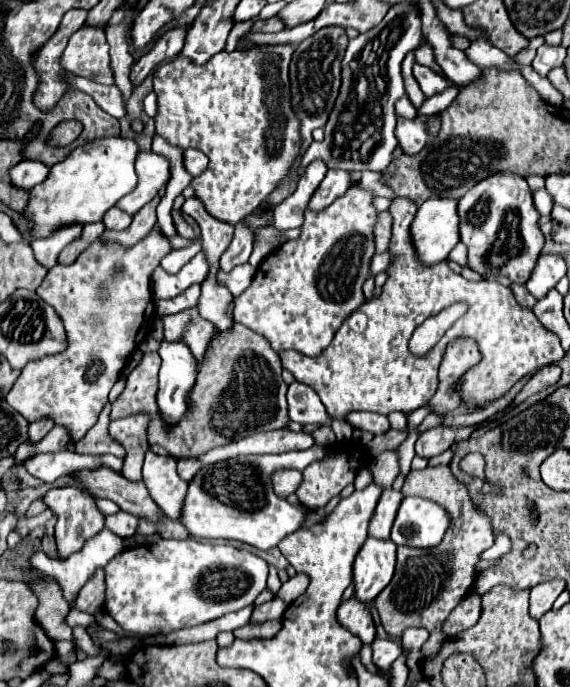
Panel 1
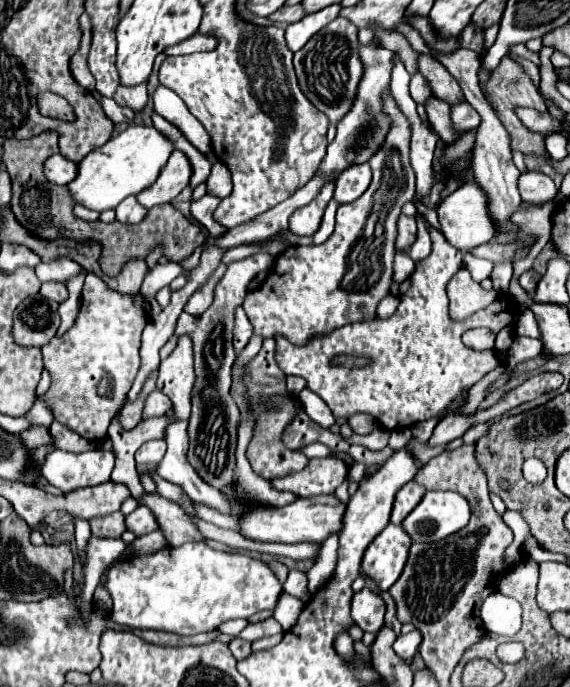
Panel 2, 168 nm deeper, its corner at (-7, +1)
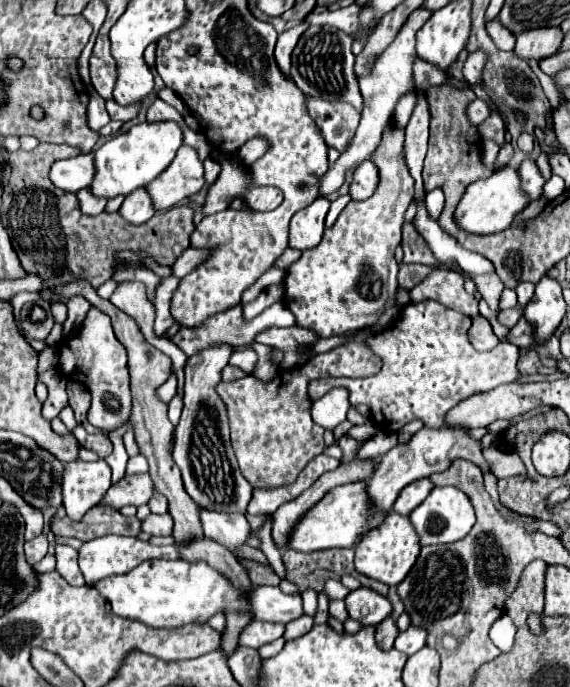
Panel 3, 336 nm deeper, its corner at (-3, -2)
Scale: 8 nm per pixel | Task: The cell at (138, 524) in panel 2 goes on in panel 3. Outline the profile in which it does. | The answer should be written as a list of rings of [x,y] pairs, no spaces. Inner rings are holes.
[[[150,513],[142,521],[142,531],[148,535],[172,535],[172,525],[174,525],[174,521],[168,513],[164,513],[164,515]]]

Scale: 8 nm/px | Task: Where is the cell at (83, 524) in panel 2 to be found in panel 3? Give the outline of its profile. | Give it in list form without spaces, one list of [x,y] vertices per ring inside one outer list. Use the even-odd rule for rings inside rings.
[[[104,459],[98,461],[68,461],[64,463],[62,499],[72,521],[80,521],[88,509],[98,505],[110,487],[110,467]]]

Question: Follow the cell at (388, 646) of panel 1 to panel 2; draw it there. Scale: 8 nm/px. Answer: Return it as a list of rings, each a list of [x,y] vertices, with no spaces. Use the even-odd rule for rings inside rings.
[[[412,630],[410,634],[402,634],[398,636],[398,640],[394,642],[394,650],[400,658],[404,660],[412,660],[414,654],[418,652],[418,646],[422,642],[422,634],[418,630]]]

